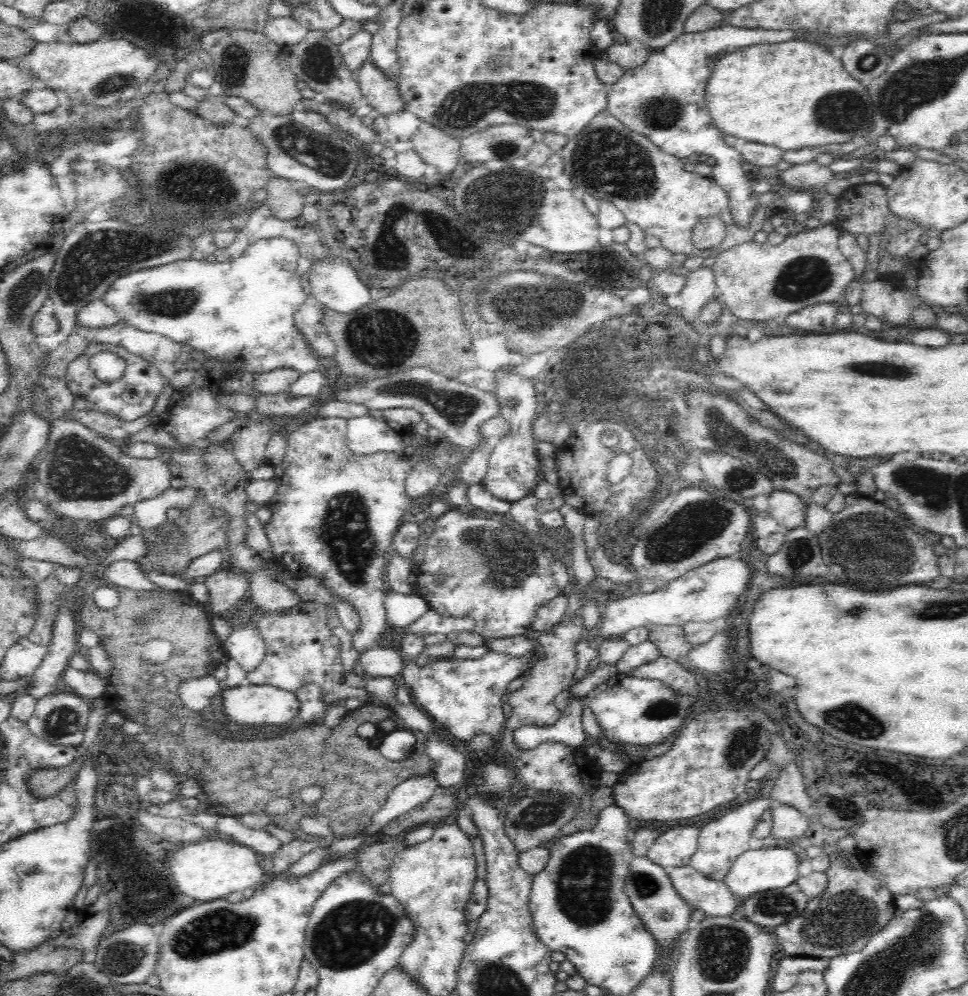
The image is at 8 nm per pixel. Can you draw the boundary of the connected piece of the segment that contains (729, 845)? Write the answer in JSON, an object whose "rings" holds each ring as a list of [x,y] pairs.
{"rings":[[[770,788],[764,789],[764,795],[761,798],[742,804],[715,822],[706,824],[700,831],[696,853],[691,857],[690,869],[714,880],[723,881],[738,856],[749,850],[752,829],[760,821],[762,814],[776,805],[769,791]]]}

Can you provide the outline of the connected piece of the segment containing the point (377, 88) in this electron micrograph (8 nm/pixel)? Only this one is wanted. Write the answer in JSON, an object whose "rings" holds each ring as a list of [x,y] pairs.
{"rings":[[[369,56],[362,62],[356,75],[361,98],[379,113],[379,117],[387,118],[390,114],[406,110],[406,103],[397,89],[397,81],[377,68]]]}

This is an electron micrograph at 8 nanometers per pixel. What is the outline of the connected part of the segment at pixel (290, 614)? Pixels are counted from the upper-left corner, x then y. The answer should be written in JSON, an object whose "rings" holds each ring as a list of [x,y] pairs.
{"rings":[[[300,602],[288,610],[257,615],[255,626],[262,635],[266,650],[260,666],[247,674],[252,685],[295,691],[305,684],[314,683],[328,708],[342,703],[346,700],[344,698],[350,698],[352,692],[356,692],[352,688],[342,688],[341,640],[328,628],[330,616],[324,606],[320,602]]]}

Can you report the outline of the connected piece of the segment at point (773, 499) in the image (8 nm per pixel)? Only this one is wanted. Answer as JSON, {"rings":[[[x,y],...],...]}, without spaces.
{"rings":[[[772,491],[769,493],[767,510],[779,526],[791,531],[798,528],[806,517],[806,503],[792,493],[784,491]]]}

